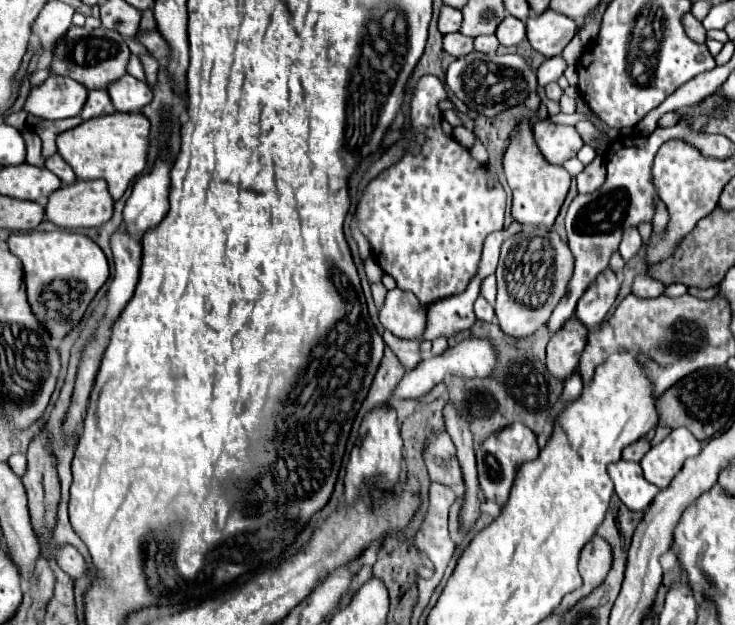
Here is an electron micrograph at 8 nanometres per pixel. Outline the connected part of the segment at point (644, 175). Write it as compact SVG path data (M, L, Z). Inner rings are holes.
M684 119L684 121L680 121L680 123L676 123L674 127L658 127L650 137L642 137L642 135L622 135L622 137L618 137L616 141L612 141L612 145L610 145L610 149L608 149L608 153L606 153L606 169L608 169L608 177L606 177L606 183L598 189L598 191L594 191L594 193L588 193L588 195L578 195L572 203L570 203L570 209L568 209L568 215L566 215L566 231L568 231L568 245L572 247L572 253L574 253L574 257L576 257L576 269L574 269L574 277L572 277L572 283L570 283L570 287L568 287L568 295L558 303L558 307L556 307L556 311L552 313L552 317L550 317L550 321L548 321L548 329L550 329L550 335L554 335L554 333L558 333L562 327L564 327L564 323L568 321L568 319L572 319L572 313L574 313L574 309L576 309L576 303L578 303L578 299L582 297L582 293L586 291L586 287L608 267L608 261L610 261L610 257L612 257L612 253L614 251L618 251L618 245L620 245L620 241L622 241L622 231L624 229L630 229L630 227L638 227L640 223L650 223L652 221L652 217L654 217L654 183L652 183L652 163L654 163L654 155L656 155L656 151L658 151L658 147L662 145L662 143L666 143L668 139L674 139L674 137L678 137L678 139L684 139L684 141L690 141L690 143L694 143L694 147L696 147L696 143L698 143L698 137L704 137L706 133L704 131L694 131L692 129L692 125Z

